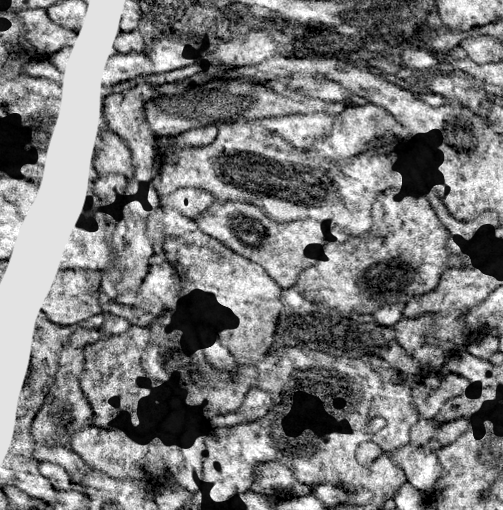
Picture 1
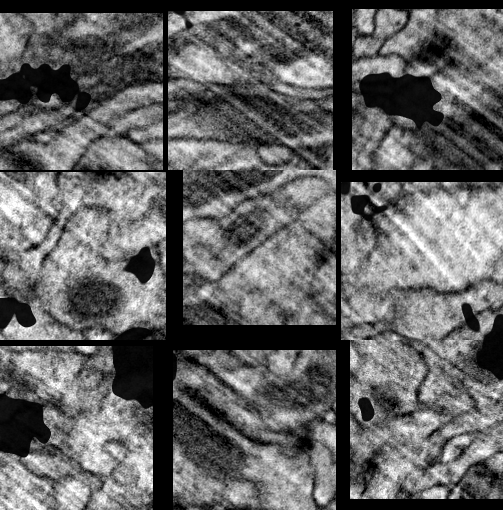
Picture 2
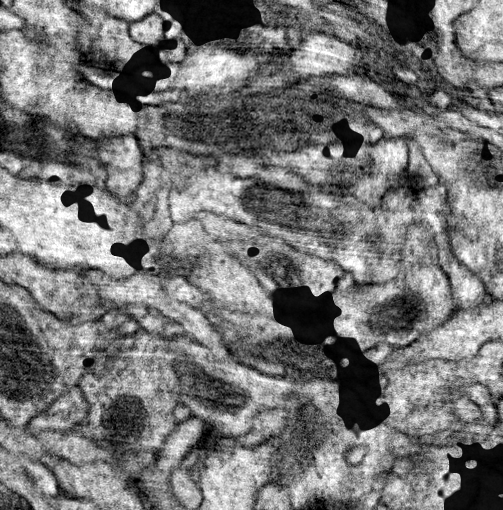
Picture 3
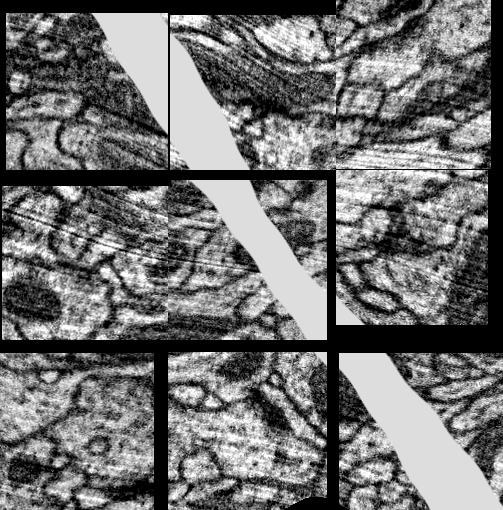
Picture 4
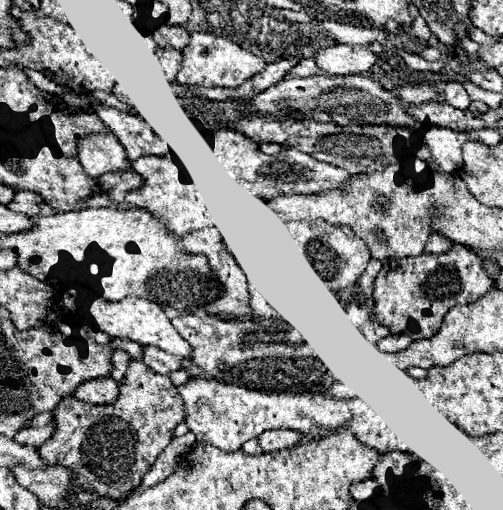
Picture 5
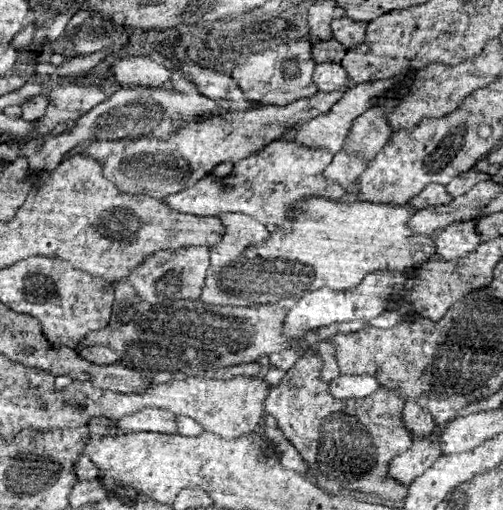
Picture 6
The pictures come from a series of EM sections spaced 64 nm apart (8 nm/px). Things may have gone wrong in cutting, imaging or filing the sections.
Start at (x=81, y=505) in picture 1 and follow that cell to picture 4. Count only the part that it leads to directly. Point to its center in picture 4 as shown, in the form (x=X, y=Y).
(x=378, y=470)

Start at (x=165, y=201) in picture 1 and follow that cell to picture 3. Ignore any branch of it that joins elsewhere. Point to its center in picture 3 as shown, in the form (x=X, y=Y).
(x=224, y=231)

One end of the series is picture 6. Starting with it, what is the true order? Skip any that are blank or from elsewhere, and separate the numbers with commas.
6, 5, 4, 3, 2, 1

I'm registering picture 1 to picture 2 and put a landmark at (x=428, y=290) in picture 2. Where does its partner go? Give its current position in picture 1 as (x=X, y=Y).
(x=67, y=272)

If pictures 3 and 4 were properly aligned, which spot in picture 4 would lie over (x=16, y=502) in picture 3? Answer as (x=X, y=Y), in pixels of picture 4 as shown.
(x=490, y=433)

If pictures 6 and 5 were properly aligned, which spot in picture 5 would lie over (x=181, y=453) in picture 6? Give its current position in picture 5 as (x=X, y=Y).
(x=266, y=471)

